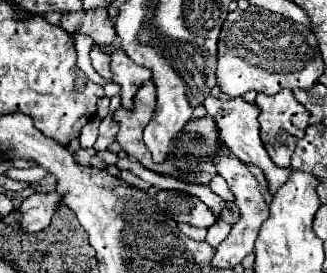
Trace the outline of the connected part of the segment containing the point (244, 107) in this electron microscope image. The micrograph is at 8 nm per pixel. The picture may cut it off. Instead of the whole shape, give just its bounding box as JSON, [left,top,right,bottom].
[203,95,289,195]

